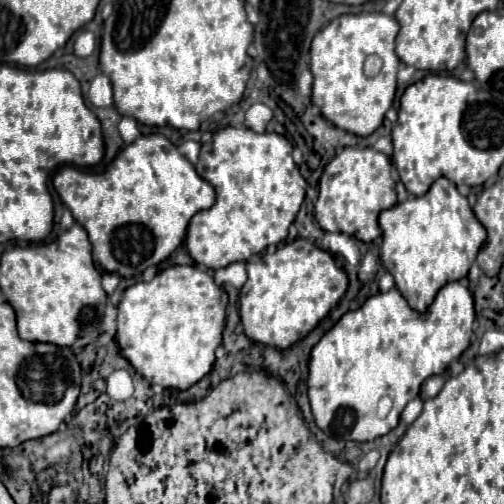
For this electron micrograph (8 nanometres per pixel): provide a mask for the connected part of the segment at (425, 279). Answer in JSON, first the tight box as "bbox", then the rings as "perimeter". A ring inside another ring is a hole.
{"bbox":[380,178,487,312],"perimeter":[[[438,178],[424,196],[410,196],[406,202],[396,204],[390,210],[380,214],[380,228],[384,230],[382,238],[382,266],[394,276],[396,288],[402,292],[410,308],[418,312],[426,312],[428,306],[434,302],[438,290],[452,280],[460,280],[468,276],[472,262],[476,260],[478,250],[486,242],[487,233],[484,226],[476,220],[468,200],[458,192],[454,184],[446,178]]]}

